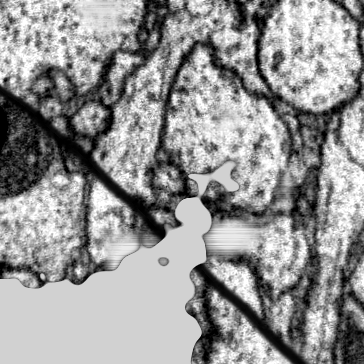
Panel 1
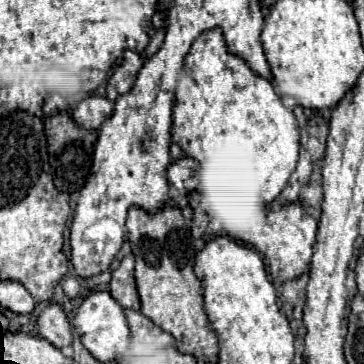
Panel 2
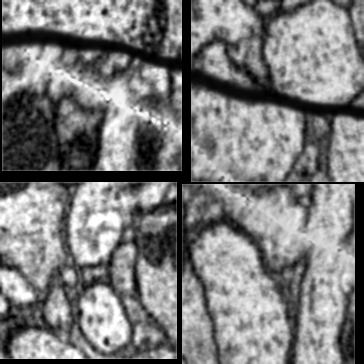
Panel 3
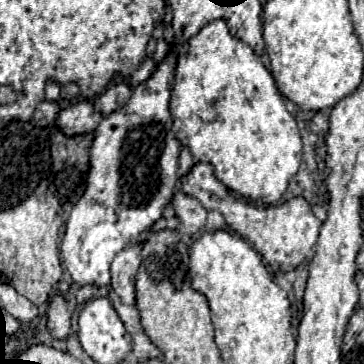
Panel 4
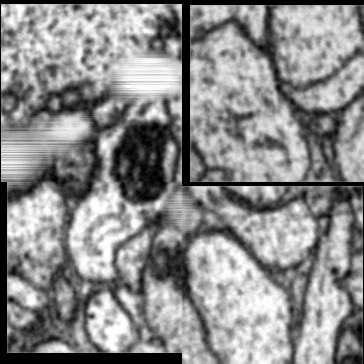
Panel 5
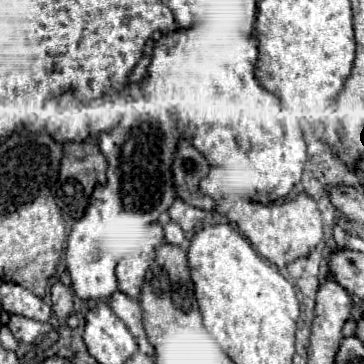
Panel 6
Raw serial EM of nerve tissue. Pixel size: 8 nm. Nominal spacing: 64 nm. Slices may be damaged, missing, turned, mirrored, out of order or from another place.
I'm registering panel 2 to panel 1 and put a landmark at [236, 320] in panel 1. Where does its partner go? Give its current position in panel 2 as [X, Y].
[226, 331]

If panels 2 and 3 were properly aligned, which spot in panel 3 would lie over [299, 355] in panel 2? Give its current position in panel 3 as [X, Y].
[296, 347]

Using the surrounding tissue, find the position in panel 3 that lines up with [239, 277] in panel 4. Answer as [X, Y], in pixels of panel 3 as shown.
[236, 270]

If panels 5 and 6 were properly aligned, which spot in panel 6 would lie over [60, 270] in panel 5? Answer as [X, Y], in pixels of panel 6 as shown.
[59, 281]

